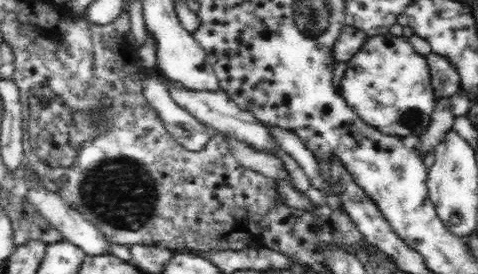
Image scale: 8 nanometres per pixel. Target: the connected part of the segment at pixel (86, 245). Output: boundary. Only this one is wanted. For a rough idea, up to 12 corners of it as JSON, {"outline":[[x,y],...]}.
{"outline":[[31,188],[30,200],[87,256],[111,254],[107,236],[66,198]]}

